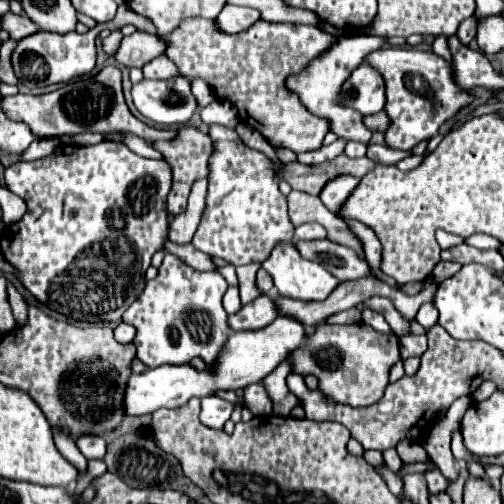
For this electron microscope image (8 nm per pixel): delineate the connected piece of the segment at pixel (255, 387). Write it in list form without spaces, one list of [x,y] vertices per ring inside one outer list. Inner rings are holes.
[[[263,382],[259,384],[251,384],[243,390],[243,404],[245,408],[251,410],[253,416],[267,416],[273,414],[273,402],[263,386]]]

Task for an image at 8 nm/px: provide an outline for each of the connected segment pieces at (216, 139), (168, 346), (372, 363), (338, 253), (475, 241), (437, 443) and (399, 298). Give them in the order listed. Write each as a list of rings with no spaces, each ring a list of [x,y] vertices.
[[[211,124],[209,136],[213,140],[213,154],[209,158],[209,192],[193,244],[197,250],[223,258],[233,266],[263,262],[275,244],[293,240],[287,200],[277,188],[273,162],[263,152],[245,146],[233,128]]]
[[[165,254],[157,278],[147,282],[143,294],[123,314],[123,322],[137,328],[137,336],[135,336],[137,358],[147,368],[157,368],[161,364],[189,364],[195,356],[201,356],[205,364],[211,364],[211,360],[219,356],[219,348],[223,348],[223,340],[227,340],[229,336],[227,312],[223,310],[221,304],[225,290],[227,290],[227,282],[219,272],[199,272],[187,266],[177,256]]]
[[[319,324],[311,336],[305,338],[305,346],[291,354],[295,366],[293,372],[307,376],[313,374],[319,378],[319,390],[333,398],[339,404],[353,408],[371,406],[381,400],[385,386],[389,384],[389,370],[399,356],[399,338],[393,334],[379,334],[367,324],[349,324],[349,326],[331,326]]]
[[[327,238],[311,240],[311,242],[297,242],[295,246],[303,258],[321,264],[339,280],[353,280],[353,278],[363,278],[371,274],[367,262],[361,260],[351,248],[335,244]]]
[[[473,234],[473,236],[465,238],[465,244],[471,244],[479,250],[497,250],[501,246],[501,242],[489,234]]]
[[[461,396],[459,400],[455,400],[455,404],[451,404],[451,408],[447,410],[445,420],[435,422],[429,434],[419,442],[425,448],[429,460],[435,462],[437,468],[443,472],[443,476],[447,476],[449,480],[457,478],[455,458],[451,452],[451,434],[459,430],[465,408],[469,406],[471,406],[471,396],[465,396],[465,398]]]
[[[429,280],[431,284],[429,284],[429,288],[423,292],[423,294],[419,294],[419,296],[415,296],[415,298],[409,298],[409,296],[403,296],[399,290],[395,290],[393,294],[391,294],[391,300],[393,304],[395,304],[395,308],[407,318],[407,320],[413,320],[413,316],[417,314],[417,310],[419,310],[419,306],[421,304],[425,304],[425,302],[431,302],[431,298],[433,298],[433,292],[435,292],[435,282],[433,280]]]

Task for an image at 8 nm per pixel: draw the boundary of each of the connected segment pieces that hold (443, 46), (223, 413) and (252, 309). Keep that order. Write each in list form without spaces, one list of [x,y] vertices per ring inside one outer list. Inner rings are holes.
[[[437,36],[433,42],[433,52],[443,56],[445,60],[451,60],[451,52],[449,52],[449,44],[447,44],[447,36]]]
[[[205,396],[201,400],[201,422],[209,428],[223,430],[231,412],[233,412],[233,404],[225,402],[217,396]]]
[[[261,294],[253,302],[245,304],[237,314],[229,316],[229,326],[233,332],[259,330],[271,324],[275,316],[279,316],[279,308],[275,308],[275,300],[269,294]]]

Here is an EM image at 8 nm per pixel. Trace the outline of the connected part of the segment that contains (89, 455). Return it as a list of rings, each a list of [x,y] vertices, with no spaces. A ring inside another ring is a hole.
[[[79,436],[75,440],[75,444],[77,444],[77,448],[81,450],[81,454],[87,460],[103,458],[105,456],[105,440],[99,438],[99,436]]]

